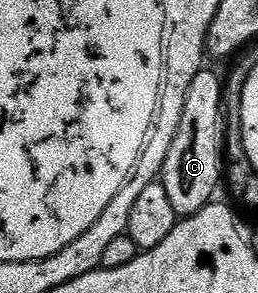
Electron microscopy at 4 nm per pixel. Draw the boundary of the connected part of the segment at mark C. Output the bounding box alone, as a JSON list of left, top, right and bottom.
[161,69,225,217]

